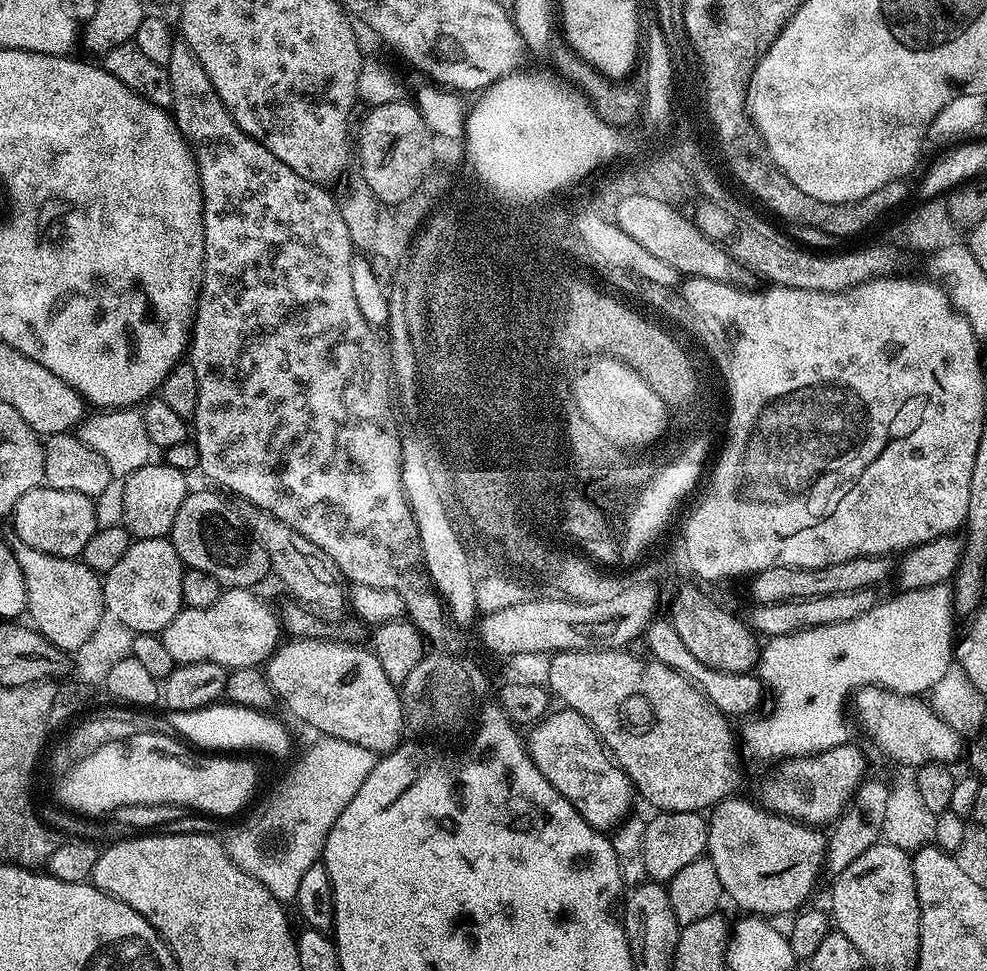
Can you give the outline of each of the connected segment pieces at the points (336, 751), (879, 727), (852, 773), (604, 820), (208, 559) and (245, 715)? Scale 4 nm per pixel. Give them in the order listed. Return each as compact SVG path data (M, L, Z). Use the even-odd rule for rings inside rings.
M336 736L316 738L305 750L304 757L289 770L272 805L257 820L234 829L228 840L223 841L234 866L262 882L277 900L295 901L302 874L321 859L324 843L334 822L338 822L338 814L362 790L362 782L370 778L377 759L377 753L366 750L366 746L354 746L354 742Z
M864 686L859 689L855 693L856 696L856 720L858 723L860 723L860 728L862 731L865 732L866 735L869 736L870 739L873 740L874 743L876 743L876 748L880 752L885 752L886 755L889 756L890 759L894 760L893 762L899 762L900 764L911 764L915 766L919 766L926 763L933 763L933 764L942 764L945 766L952 766L955 765L955 760L959 758L961 759L962 756L962 748L960 752L960 740L962 740L961 733L956 732L954 729L952 729L950 726L946 724L938 716L938 714L935 713L934 709L932 707L929 707L927 703L923 699L921 699L920 696L904 696L900 692L894 692L890 688L882 688L879 686Z
M852 742L825 752L785 759L775 768L776 773L760 788L759 803L778 816L787 816L809 826L831 825L853 803L852 795L864 780L864 756Z
M566 707L559 711L549 711L544 719L531 725L529 732L532 733L526 736L528 759L542 770L546 782L550 782L550 786L554 786L554 790L558 790L558 794L562 794L562 798L586 818L591 828L615 829L629 815L632 796L634 800L632 781L606 751L603 740L582 714Z
M189 491L188 497L178 506L170 543L185 565L194 570L206 570L224 588L251 588L263 582L272 572L266 550L256 547L247 528L240 523L233 505L223 500L219 491ZM217 492L217 493L216 493ZM220 496L221 497L220 497Z
M217 702L194 711L168 712L166 718L168 718L169 726L173 729L170 730L177 737L180 737L189 745L194 744L192 746L201 751L234 754L237 753L234 752L236 750L250 750L252 752L258 751L274 758L282 758L289 752L292 746L290 734L282 723L268 715L270 714L261 709L238 707L231 702Z

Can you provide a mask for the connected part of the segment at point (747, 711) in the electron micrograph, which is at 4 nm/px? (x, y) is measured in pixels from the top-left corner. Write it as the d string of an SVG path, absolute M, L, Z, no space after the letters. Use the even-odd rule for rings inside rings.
M653 619L648 626L648 631L643 635L651 659L670 666L675 672L681 672L700 689L702 694L706 694L706 698L710 698L710 702L714 702L714 706L718 706L723 716L735 718L735 716L749 715L748 717L751 717L753 715L751 712L763 702L764 696L766 697L766 685L759 675L752 672L723 672L706 666L706 662L698 662L698 658L694 658L694 654L690 654L690 650L682 646L682 638L678 638L678 630L674 630L671 619L660 619Z

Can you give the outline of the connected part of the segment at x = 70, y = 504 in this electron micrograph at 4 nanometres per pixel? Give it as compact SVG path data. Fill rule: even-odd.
M47 486L30 490L18 498L18 506L10 517L10 523L16 527L15 539L51 556L79 557L98 527L92 504L95 504L93 497L74 494L74 490L54 490Z

